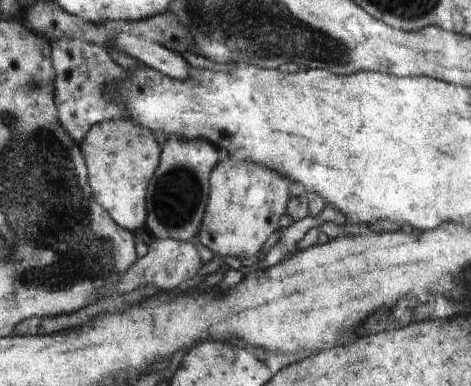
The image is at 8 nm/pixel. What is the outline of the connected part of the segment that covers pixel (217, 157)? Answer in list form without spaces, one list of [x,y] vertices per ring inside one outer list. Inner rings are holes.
[[[173,137],[163,151],[163,165],[151,181],[148,228],[154,238],[195,240],[203,229],[211,197],[211,173],[229,157],[227,151],[203,141]]]

